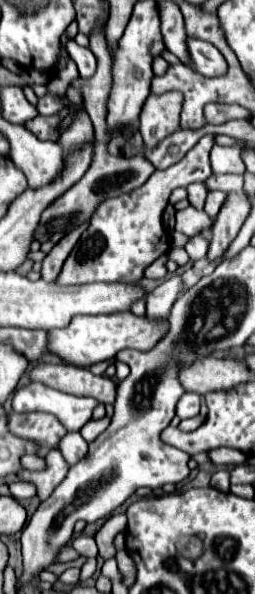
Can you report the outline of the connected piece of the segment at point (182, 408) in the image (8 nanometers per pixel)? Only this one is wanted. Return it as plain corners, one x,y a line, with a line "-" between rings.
185,393
179,403
177,403
177,415
181,419
187,419
187,417
195,417
199,415
199,407
201,407
201,395
197,393

